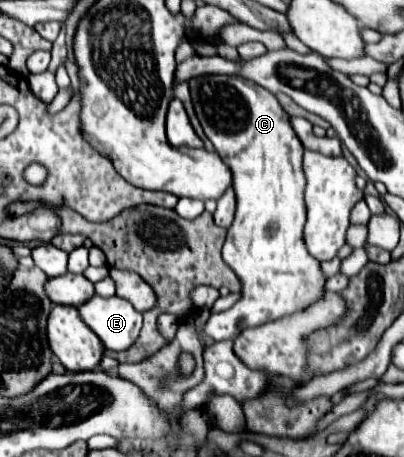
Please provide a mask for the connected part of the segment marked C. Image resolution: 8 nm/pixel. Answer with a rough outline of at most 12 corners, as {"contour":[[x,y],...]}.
{"contour":[[240,75],[190,81],[232,171],[222,259],[242,297],[206,335],[236,339],[324,295],[304,227],[304,147]]}

